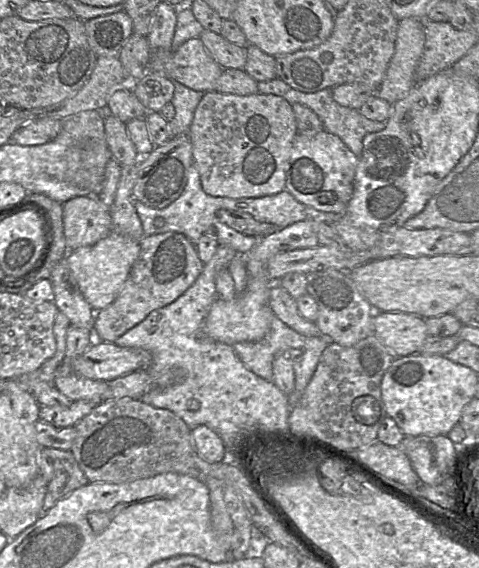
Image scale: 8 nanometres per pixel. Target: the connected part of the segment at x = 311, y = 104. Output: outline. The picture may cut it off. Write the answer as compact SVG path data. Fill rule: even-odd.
M279 78L258 82L257 87L259 93L277 95L286 99L290 104L299 103L311 109L321 120L324 129L338 136L357 157L362 154L364 136L382 131L386 127L386 121L372 121L360 114L358 110L337 103L333 99L332 88L305 93L292 88Z

